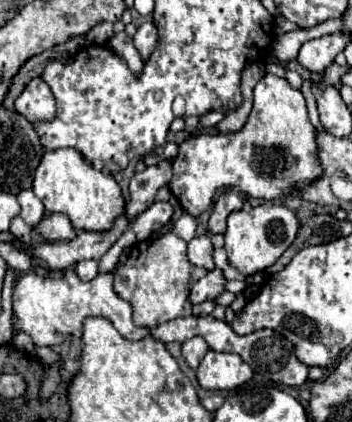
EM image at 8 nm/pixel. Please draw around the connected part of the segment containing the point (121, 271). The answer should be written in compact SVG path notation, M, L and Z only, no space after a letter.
M168 231L162 237L140 241L130 249L126 261L114 269L114 291L132 305L136 327L154 329L160 323L192 315L190 271L192 265L186 255L186 243Z

